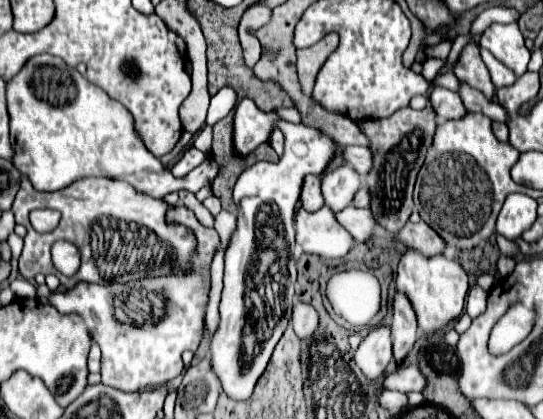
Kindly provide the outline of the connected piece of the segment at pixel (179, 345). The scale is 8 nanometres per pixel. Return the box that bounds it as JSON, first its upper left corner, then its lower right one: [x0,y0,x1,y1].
[36,206,220,392]

